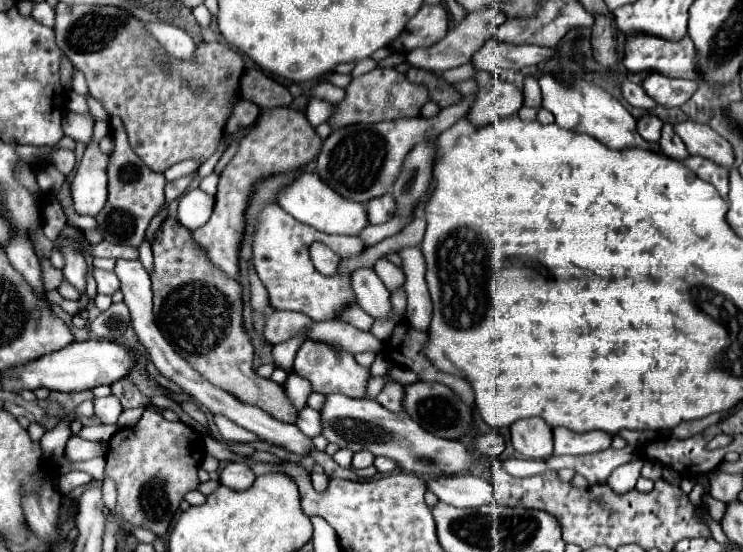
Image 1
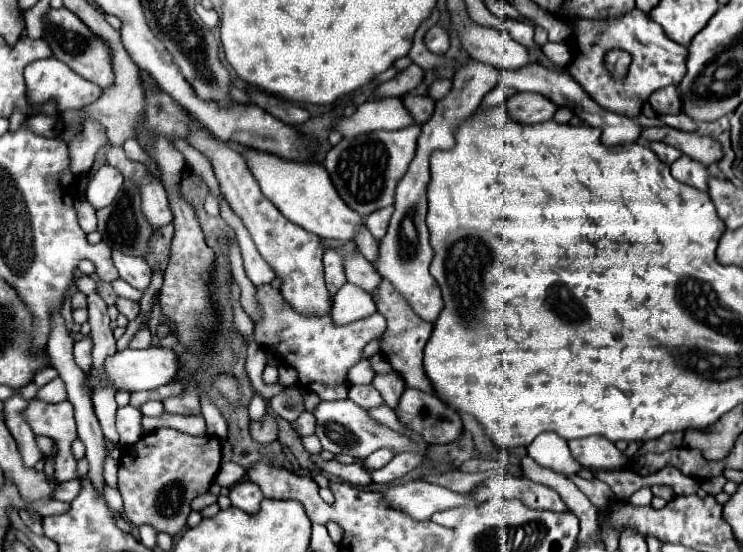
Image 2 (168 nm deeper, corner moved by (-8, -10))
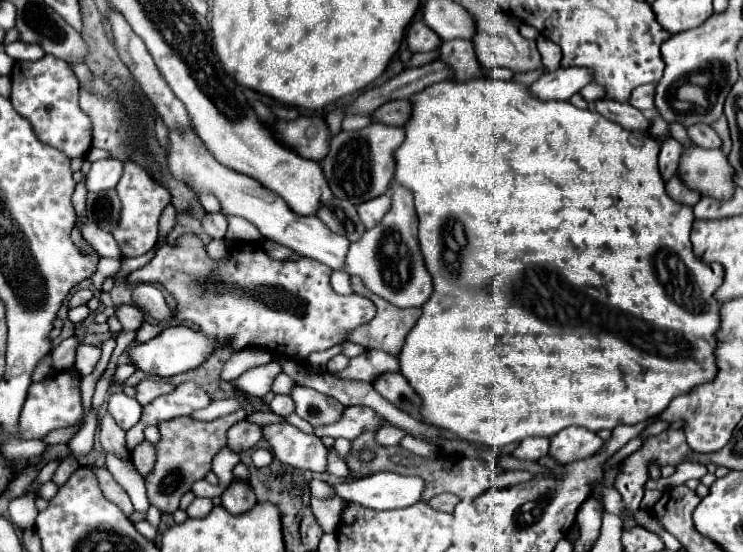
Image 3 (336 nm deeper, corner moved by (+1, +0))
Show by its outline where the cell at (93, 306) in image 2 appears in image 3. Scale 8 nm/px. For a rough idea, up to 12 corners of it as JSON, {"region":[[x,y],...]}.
{"region":[[106,413],[100,423],[100,443],[106,453],[132,461],[126,433]]}

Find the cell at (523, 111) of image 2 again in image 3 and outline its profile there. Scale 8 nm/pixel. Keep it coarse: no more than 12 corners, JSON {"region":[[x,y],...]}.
{"region":[[588,69],[544,73],[530,91],[538,99],[570,99],[592,83]]}

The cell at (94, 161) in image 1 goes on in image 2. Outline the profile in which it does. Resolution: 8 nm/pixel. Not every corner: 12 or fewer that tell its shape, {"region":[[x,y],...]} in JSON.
{"region":[[105,163],[89,179],[85,197],[107,207],[123,183],[121,171]]}

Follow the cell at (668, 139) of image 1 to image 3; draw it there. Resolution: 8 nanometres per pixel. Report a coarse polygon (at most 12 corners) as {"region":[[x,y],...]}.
{"region":[[676,175],[666,183],[666,193],[682,203],[696,205],[700,195],[690,191]]}

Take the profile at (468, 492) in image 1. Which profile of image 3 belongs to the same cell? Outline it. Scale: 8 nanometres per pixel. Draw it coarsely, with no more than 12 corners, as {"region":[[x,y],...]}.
{"region":[[376,473],[334,485],[338,497],[368,509],[420,501],[424,481]]}

